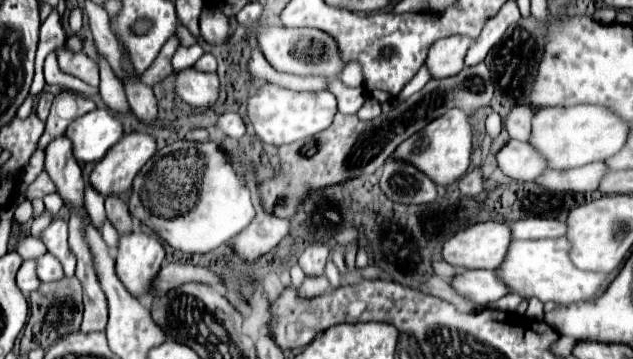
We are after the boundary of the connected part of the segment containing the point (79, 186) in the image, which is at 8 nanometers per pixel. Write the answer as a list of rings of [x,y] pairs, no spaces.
[[[59,135],[45,149],[45,171],[53,177],[57,191],[67,203],[83,205],[83,177],[77,159],[73,157],[73,143]]]

